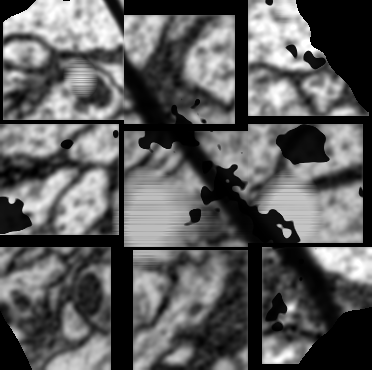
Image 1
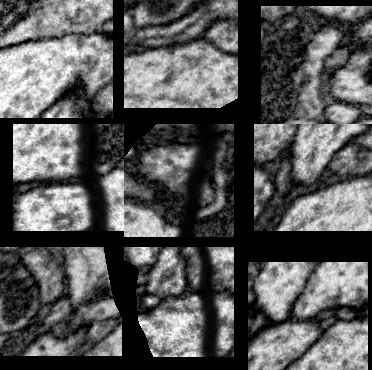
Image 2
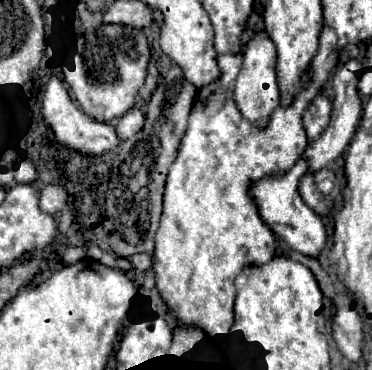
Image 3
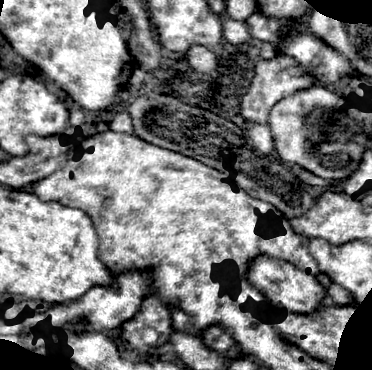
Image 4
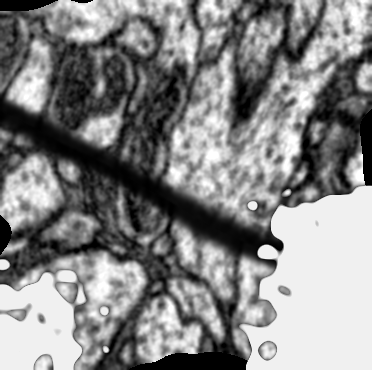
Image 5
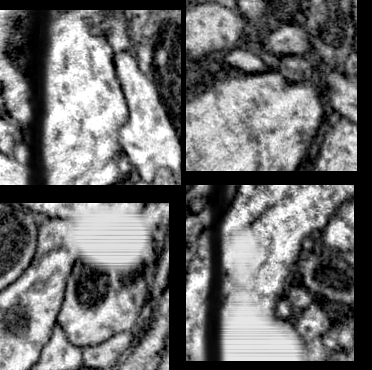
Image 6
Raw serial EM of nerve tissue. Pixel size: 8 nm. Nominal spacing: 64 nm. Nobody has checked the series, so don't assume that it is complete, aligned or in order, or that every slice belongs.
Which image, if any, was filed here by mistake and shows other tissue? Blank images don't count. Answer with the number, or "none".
none

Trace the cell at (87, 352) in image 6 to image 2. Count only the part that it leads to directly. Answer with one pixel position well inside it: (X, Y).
(344, 114)

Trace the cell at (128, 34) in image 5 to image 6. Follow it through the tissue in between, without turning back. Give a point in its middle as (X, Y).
(156, 219)

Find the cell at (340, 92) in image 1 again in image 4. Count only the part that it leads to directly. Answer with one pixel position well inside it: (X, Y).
(44, 157)

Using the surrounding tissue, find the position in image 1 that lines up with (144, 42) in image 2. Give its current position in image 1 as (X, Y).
(95, 58)

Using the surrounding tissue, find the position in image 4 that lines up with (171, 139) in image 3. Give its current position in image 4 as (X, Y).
(244, 180)

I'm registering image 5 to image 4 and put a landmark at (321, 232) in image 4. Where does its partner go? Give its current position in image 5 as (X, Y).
(196, 56)

